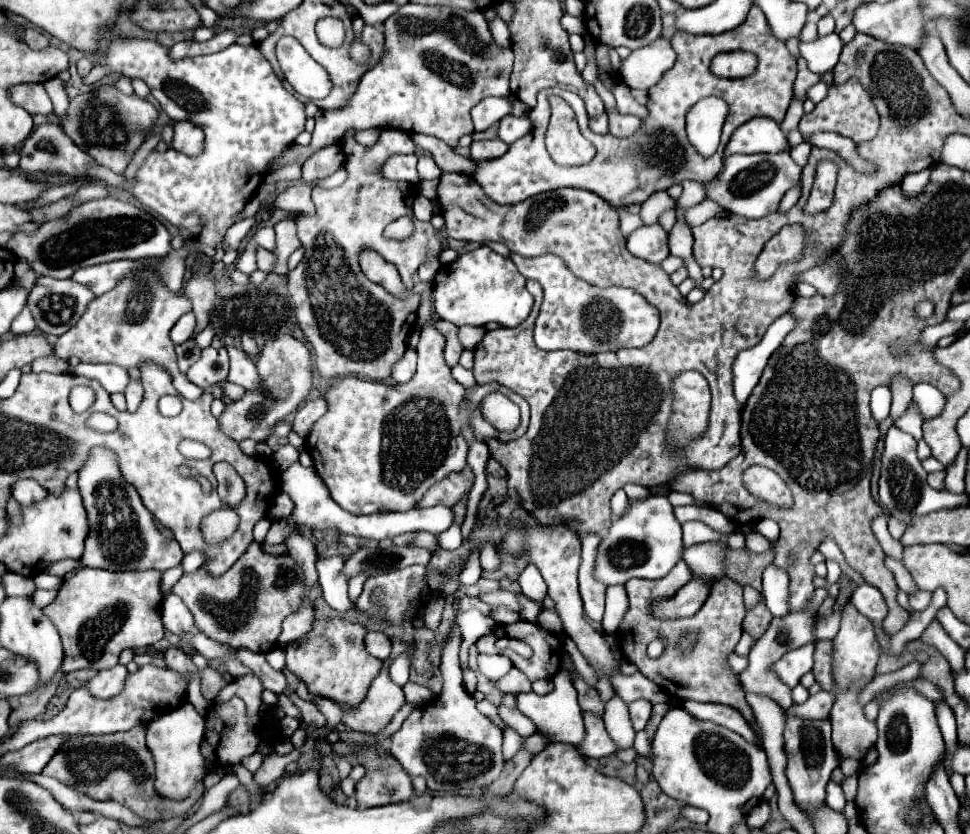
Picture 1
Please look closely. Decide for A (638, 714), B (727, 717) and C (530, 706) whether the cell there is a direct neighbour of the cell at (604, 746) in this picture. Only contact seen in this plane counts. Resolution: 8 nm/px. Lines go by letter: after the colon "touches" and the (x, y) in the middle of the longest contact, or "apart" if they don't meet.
A: apart
B: apart
C: touches (584, 730)

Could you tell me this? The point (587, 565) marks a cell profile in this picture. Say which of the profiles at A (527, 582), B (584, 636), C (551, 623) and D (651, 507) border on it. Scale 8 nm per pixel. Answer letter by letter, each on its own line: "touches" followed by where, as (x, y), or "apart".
A: apart
B: touches (578, 584)
C: apart
D: touches (594, 566)

